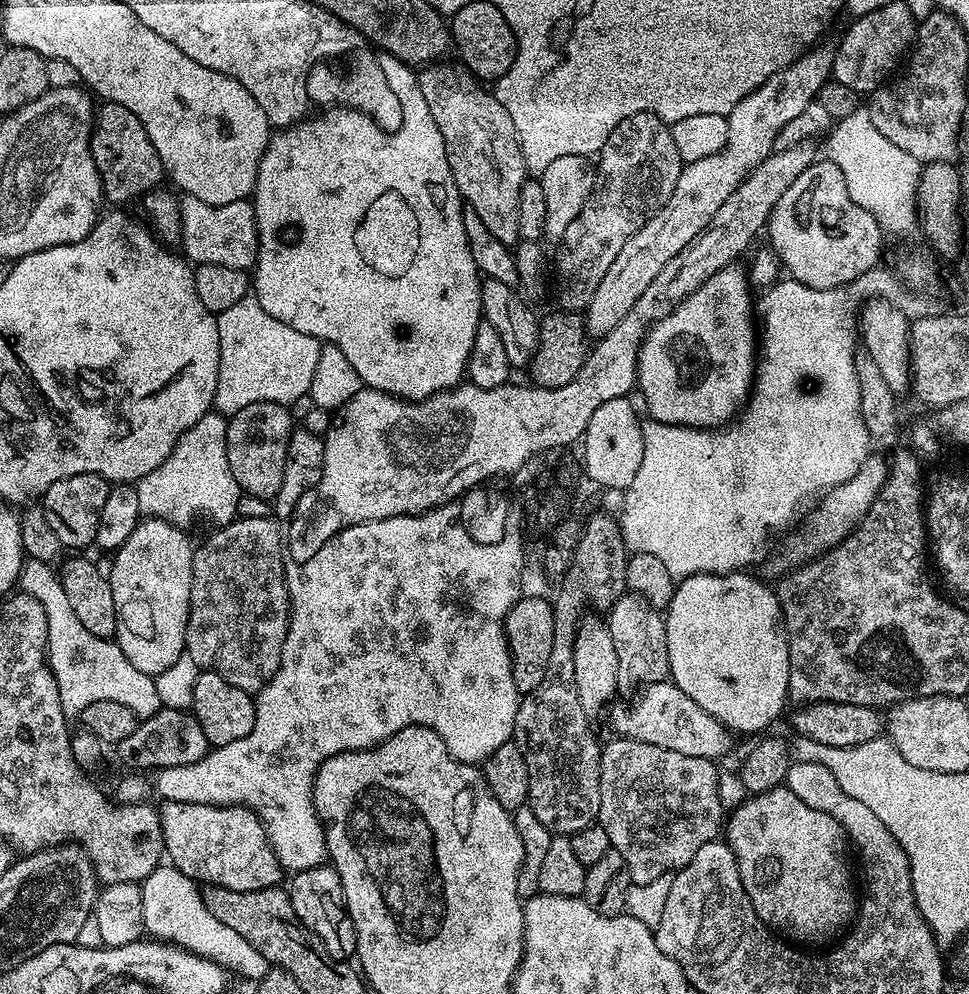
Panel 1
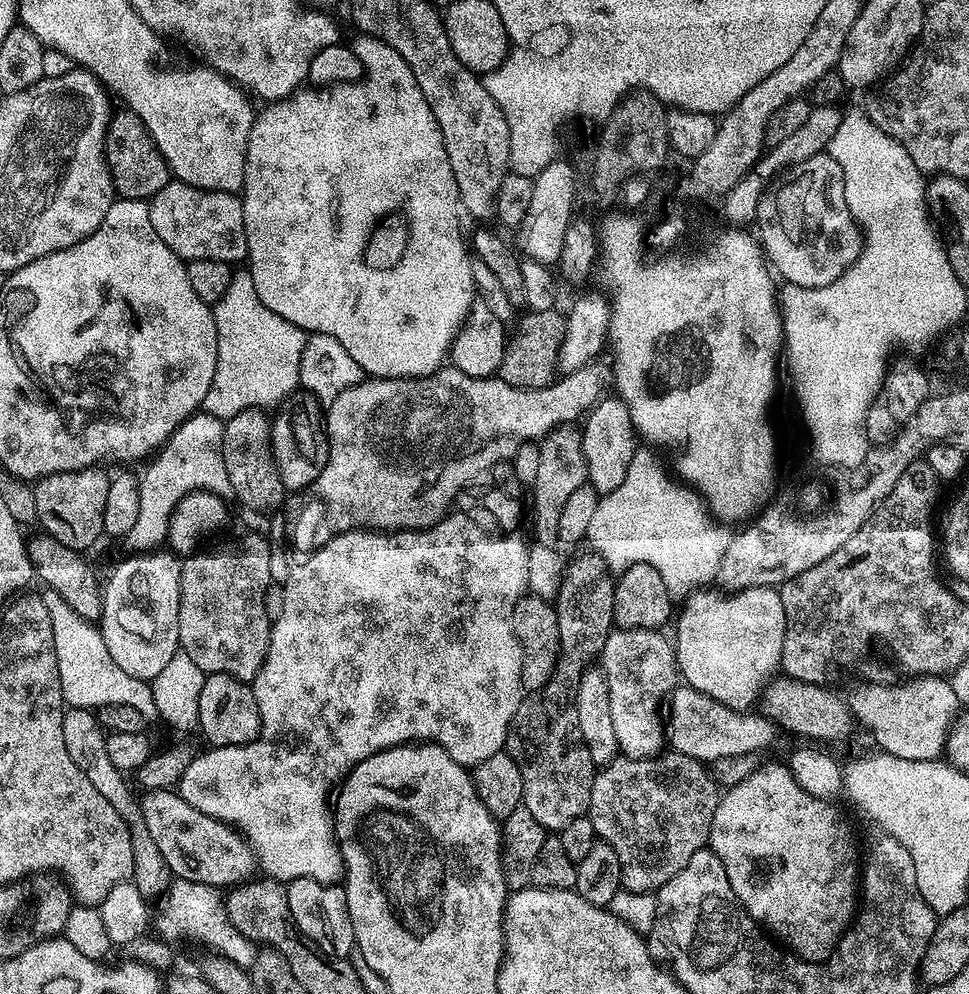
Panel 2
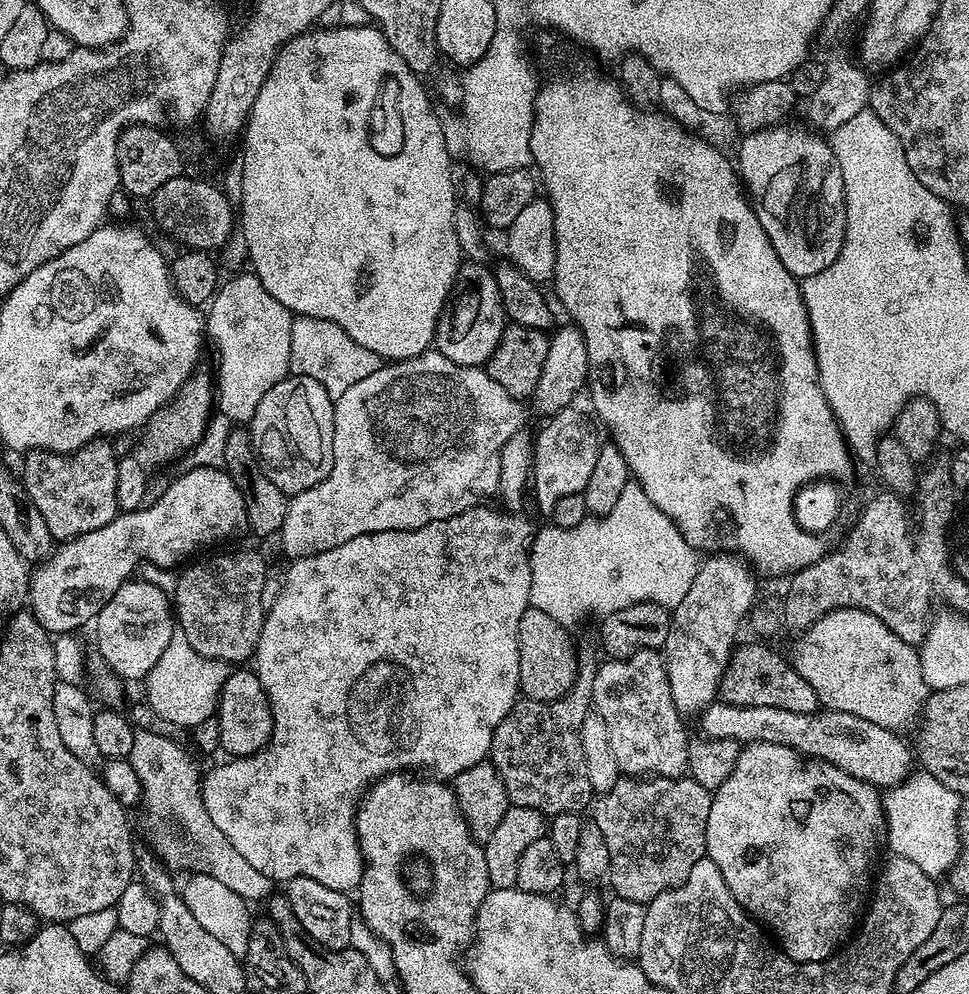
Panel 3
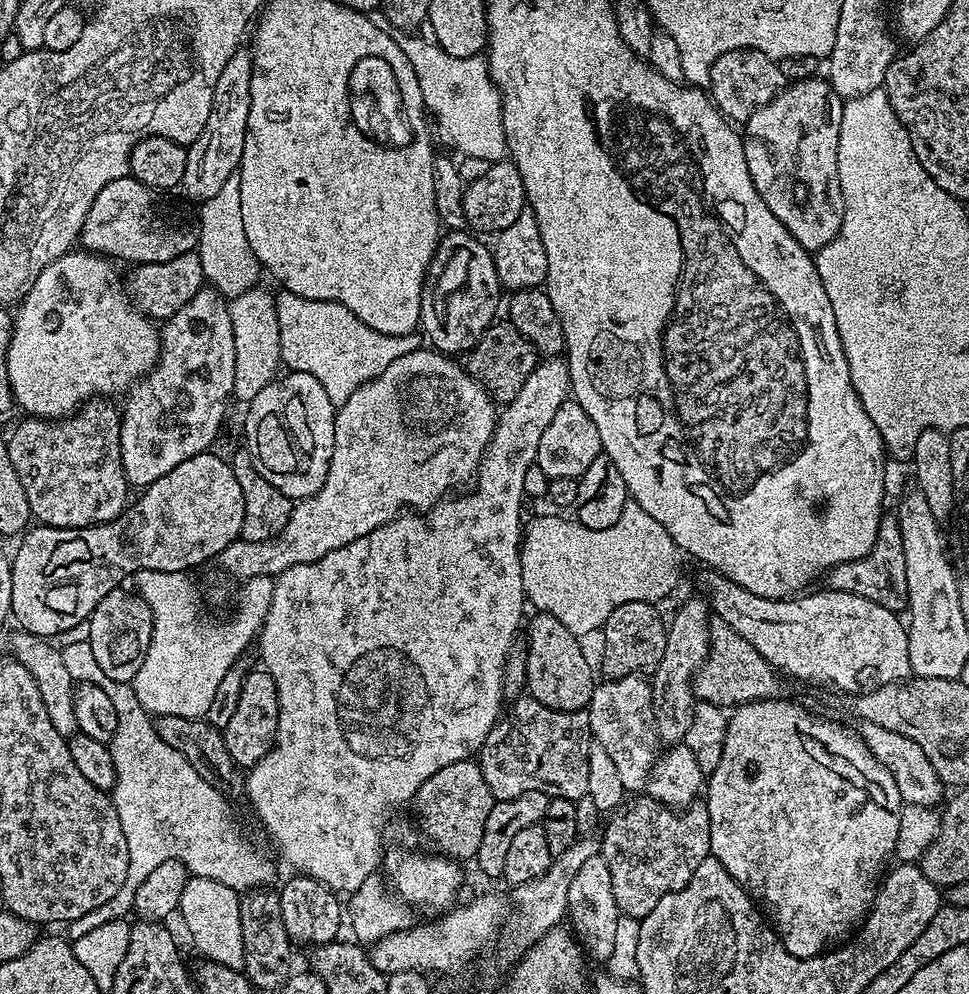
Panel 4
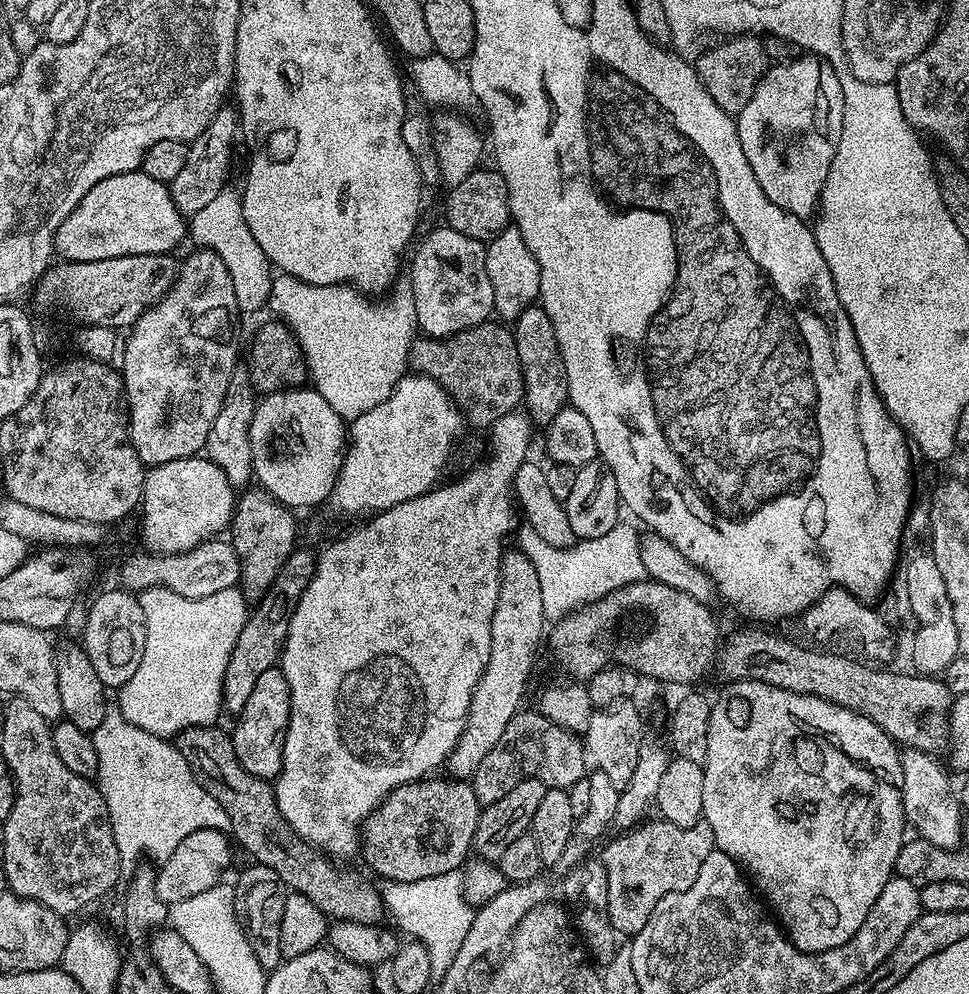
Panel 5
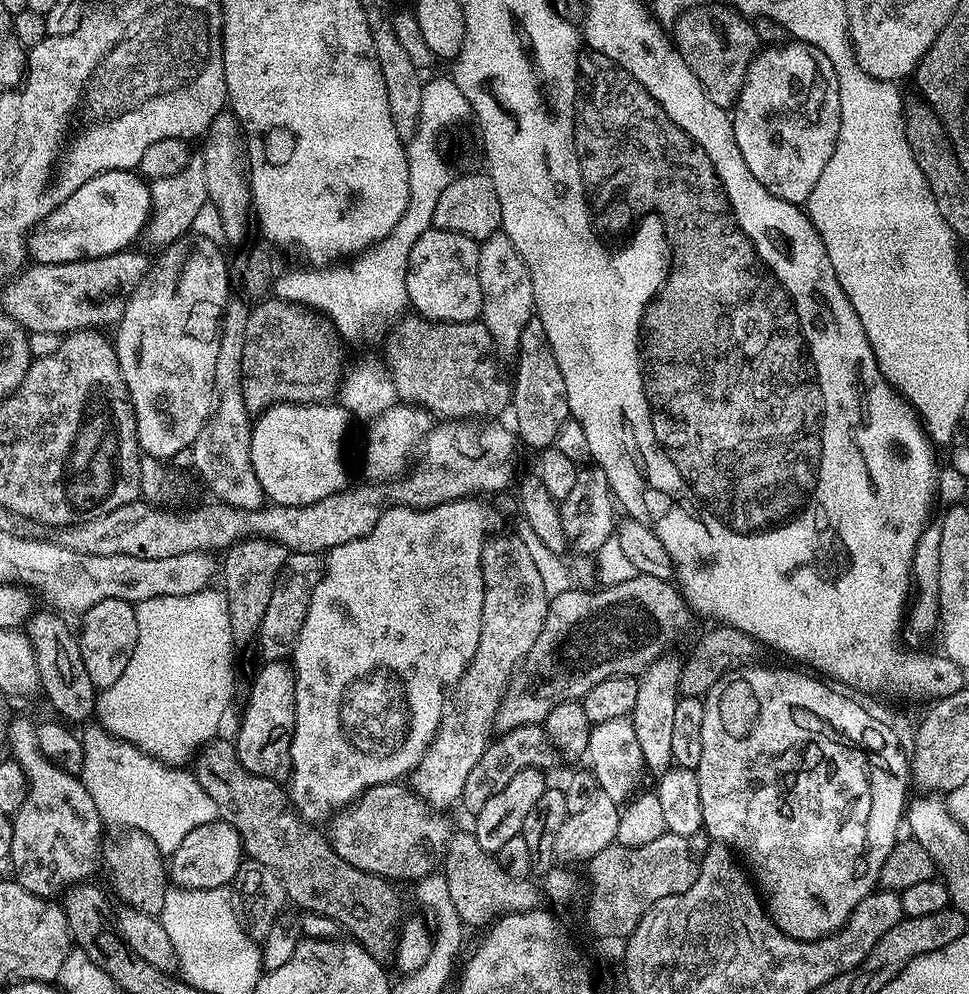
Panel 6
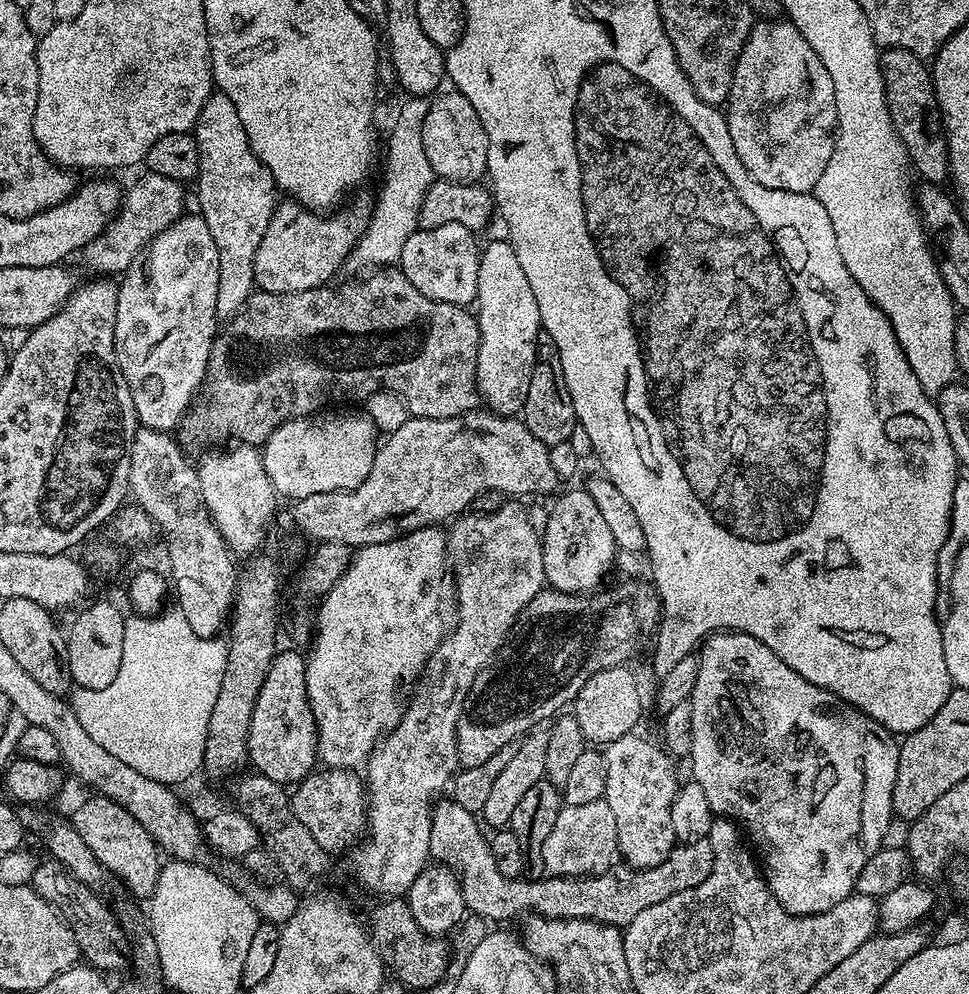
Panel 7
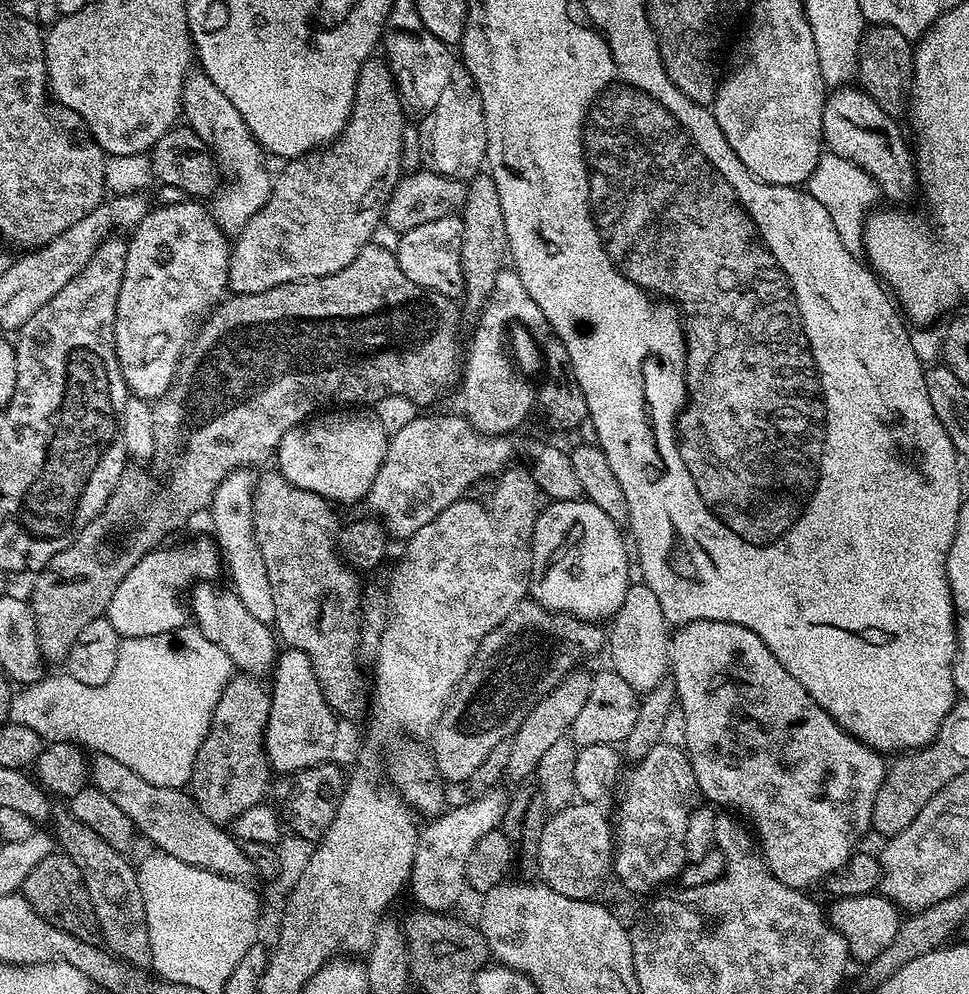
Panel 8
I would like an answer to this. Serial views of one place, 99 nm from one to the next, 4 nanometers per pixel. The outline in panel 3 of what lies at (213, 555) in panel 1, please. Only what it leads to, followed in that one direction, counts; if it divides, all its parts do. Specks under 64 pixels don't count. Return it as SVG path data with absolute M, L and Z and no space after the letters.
M224 552L209 560L199 560L192 562L197 564L189 563L183 569L185 572L181 576L177 575L174 580L174 620L178 625L179 635L190 642L190 646L198 650L198 654L211 660L220 660L229 666L239 665L247 661L244 660L247 656L249 659L255 653L256 643L262 634L266 615L264 560L256 552Z

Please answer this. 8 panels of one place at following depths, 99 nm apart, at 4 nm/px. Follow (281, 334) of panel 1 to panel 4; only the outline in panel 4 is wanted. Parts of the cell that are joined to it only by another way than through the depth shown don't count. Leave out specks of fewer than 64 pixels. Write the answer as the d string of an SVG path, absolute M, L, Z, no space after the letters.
M263 286L246 290L230 300L228 306L230 322L234 326L234 390L233 397L238 401L253 400L262 386L277 379L280 362L280 343L278 342L278 310L276 297Z

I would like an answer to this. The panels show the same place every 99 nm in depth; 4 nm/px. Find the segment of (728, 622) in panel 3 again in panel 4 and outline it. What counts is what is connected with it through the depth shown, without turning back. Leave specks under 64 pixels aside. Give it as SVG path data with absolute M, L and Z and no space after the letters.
M698 598L688 599L677 610L673 620L669 621L665 653L662 654L662 661L650 676L654 729L657 739L666 746L679 745L683 741L686 730L689 729L692 707L696 703L693 680L697 669L704 664L709 652L708 622L710 609L705 599Z

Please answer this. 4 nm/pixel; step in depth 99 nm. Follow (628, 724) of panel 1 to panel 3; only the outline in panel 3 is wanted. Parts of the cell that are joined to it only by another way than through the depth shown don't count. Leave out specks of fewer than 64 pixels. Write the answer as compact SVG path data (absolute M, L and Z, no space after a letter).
M715 702L708 705L708 708L699 714L698 721L700 721L701 730L704 731L701 733L709 740L717 740L718 738L728 738L741 742L767 740L777 744L785 744L787 748L794 749L805 758L830 762L835 768L846 770L846 774L859 780L865 780L880 790L887 790L894 784L901 784L903 780L908 779L914 768L914 752L909 741L908 744L904 741L903 735L886 730L874 722L866 722L866 718L858 718L854 714L846 714L845 712L817 710L810 714L794 714L794 710L774 710L774 706L743 708L742 706L733 706L733 704Z

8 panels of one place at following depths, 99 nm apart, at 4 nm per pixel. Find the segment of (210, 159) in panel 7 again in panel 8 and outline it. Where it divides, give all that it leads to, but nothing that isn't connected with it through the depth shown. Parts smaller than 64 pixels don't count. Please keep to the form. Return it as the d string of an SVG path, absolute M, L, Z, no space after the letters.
M202 70L189 71L185 76L182 100L182 116L187 127L192 128L194 134L204 140L220 169L222 183L210 200L212 217L225 236L235 238L244 229L246 222L250 222L250 218L254 218L254 214L266 206L272 193L274 176L271 171L268 173L268 168L264 165L266 153L252 137L246 122L242 122L242 114L234 110L230 98L226 98L226 94L222 94L222 90L218 90L218 86L214 86L214 82L210 82Z

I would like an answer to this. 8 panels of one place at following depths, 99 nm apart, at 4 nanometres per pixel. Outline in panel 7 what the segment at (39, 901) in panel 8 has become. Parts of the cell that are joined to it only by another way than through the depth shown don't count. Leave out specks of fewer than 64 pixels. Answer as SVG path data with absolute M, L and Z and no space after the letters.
M51 858L37 863L36 872L32 875L30 887L42 897L46 902L50 902L50 906L54 906L56 911L67 920L72 931L76 934L76 941L80 944L80 955L91 967L95 968L101 974L109 974L108 972L120 972L124 967L126 969L130 964L130 940L123 928L120 927L120 921L116 919L115 911L100 901L101 897L95 892L91 892L85 884L78 882L78 878L74 878L74 874L70 874L70 870L66 870L66 866L62 866L56 860Z

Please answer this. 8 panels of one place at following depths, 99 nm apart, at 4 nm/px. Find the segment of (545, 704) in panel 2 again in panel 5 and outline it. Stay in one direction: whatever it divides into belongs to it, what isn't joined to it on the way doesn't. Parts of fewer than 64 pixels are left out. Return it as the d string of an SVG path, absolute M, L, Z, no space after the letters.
M521 710L510 718L510 726L506 726L502 738L498 738L494 750L478 762L478 770L472 772L470 783L480 805L487 806L510 794L523 780L542 782L545 789L573 788L585 779L584 762L586 764L585 741L577 733L550 722L550 718L538 710Z

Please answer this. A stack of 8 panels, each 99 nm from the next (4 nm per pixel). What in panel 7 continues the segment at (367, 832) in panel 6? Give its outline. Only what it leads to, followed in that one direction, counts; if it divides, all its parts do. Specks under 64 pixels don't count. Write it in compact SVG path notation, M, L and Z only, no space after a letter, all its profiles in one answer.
M344 768L316 770L311 776L295 785L294 791L291 793L292 809L294 814L298 814L298 822L302 822L302 826L306 826L306 830L310 830L314 842L318 842L318 846L322 846L322 850L326 853L335 854L335 852L344 851L347 853L361 839L362 833L365 831L368 818L366 784L361 777L359 780L356 775L355 771Z

